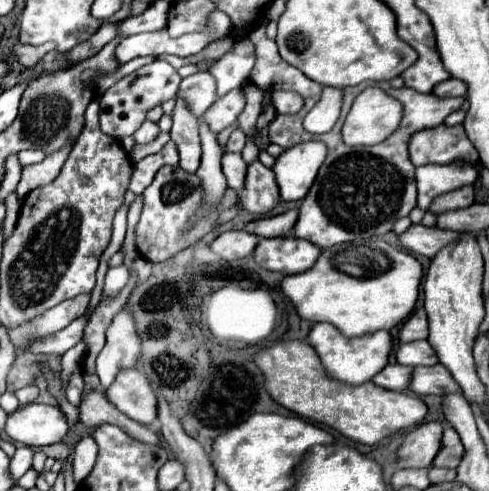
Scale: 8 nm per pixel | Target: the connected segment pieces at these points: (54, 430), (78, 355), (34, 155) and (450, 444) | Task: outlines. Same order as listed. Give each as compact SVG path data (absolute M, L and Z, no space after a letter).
M32 402L8 414L4 430L14 442L38 448L60 442L68 434L70 426L60 406Z
M78 342L74 348L70 348L68 352L62 354L62 380L64 380L64 388L66 388L66 382L68 382L68 376L72 372L80 370L80 362L82 362L84 350L86 350L84 342Z
M24 150L24 152L18 152L18 160L20 160L20 166L26 168L30 164L38 164L44 160L44 152L42 150Z
M446 426L444 438L442 438L442 450L436 454L432 466L438 468L456 468L464 456L464 446L460 442L460 436L452 426Z

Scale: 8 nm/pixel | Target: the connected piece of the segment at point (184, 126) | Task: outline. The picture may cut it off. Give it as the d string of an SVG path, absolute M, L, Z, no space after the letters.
M178 98L176 100L176 108L172 114L172 142L178 148L180 154L180 162L178 166L190 174L196 172L196 168L200 166L200 136L198 136L198 118L194 118L188 110L188 106Z

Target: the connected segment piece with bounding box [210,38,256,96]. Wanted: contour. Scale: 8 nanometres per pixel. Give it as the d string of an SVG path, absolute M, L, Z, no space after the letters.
M244 38L232 46L216 64L210 68L210 74L216 78L218 96L224 96L230 88L242 88L244 80L250 78L254 66L254 44L250 38Z

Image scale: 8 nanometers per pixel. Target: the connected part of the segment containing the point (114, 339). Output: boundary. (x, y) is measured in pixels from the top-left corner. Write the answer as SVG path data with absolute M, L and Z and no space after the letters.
M126 304L106 330L106 346L96 358L96 374L104 388L108 388L116 374L124 368L136 366L140 356L140 338L136 334L136 322Z

